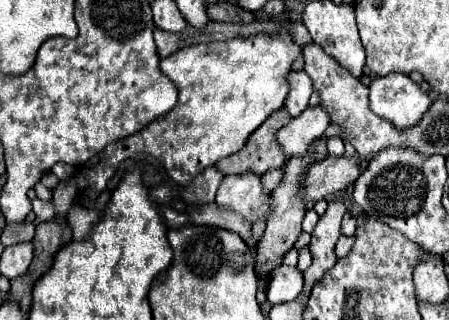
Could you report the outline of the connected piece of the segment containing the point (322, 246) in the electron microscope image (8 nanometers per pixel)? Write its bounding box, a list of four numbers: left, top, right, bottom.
[303,202,347,292]

